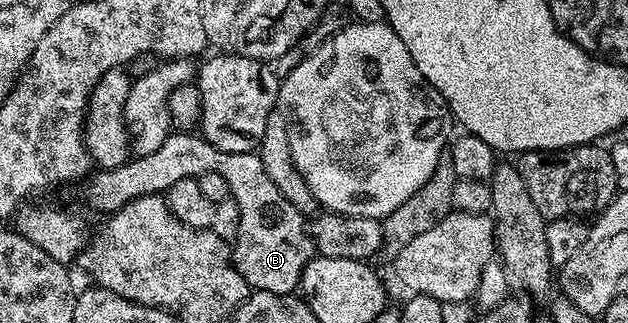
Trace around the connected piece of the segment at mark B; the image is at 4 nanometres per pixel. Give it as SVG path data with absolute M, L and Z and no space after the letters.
M173 132L157 148L157 152L140 154L130 160L122 162L117 168L112 170L99 170L82 183L83 198L87 201L87 206L91 210L101 210L105 216L110 216L125 204L129 204L133 199L140 198L146 194L162 195L168 186L177 184L177 180L185 177L183 162L195 162L194 173L196 175L205 172L217 172L217 176L222 176L225 184L229 184L231 197L237 200L237 208L241 208L241 228L237 228L237 236L233 243L233 261L237 272L252 291L264 290L274 294L295 294L299 290L299 281L303 275L303 270L311 263L311 259L316 257L315 242L311 238L308 219L285 196L281 196L281 191L275 187L273 180L269 180L269 175L265 173L265 166L261 164L258 153L255 152L221 152L221 148L213 148L209 140L205 140L199 132Z

